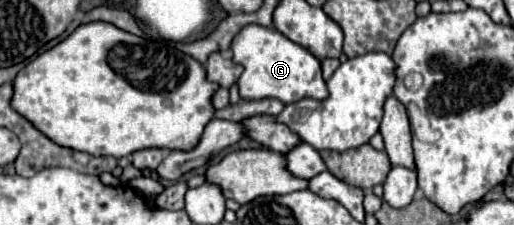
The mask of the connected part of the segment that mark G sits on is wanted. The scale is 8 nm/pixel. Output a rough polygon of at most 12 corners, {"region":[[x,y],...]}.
{"region":[[243,27],[245,101],[329,95],[321,63],[277,29]]}

